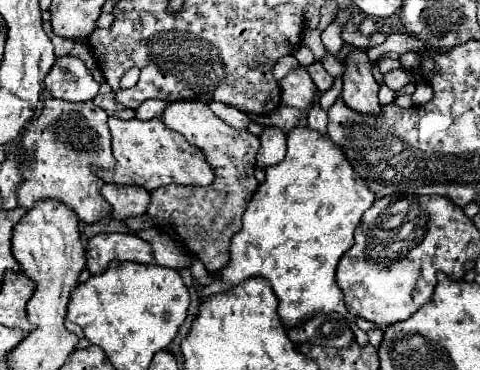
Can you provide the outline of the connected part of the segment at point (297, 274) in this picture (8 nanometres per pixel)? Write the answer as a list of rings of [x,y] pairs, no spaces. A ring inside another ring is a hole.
[[[309,127],[291,129],[285,159],[265,169],[265,181],[243,213],[243,231],[231,239],[231,267],[215,273],[217,281],[211,285],[203,289],[197,285],[199,295],[207,297],[259,275],[271,281],[279,299],[277,311],[287,329],[319,313],[340,313],[348,319],[356,341],[369,344],[367,333],[357,327],[343,303],[335,269],[341,255],[353,245],[353,231],[363,211],[375,199],[339,145]]]

